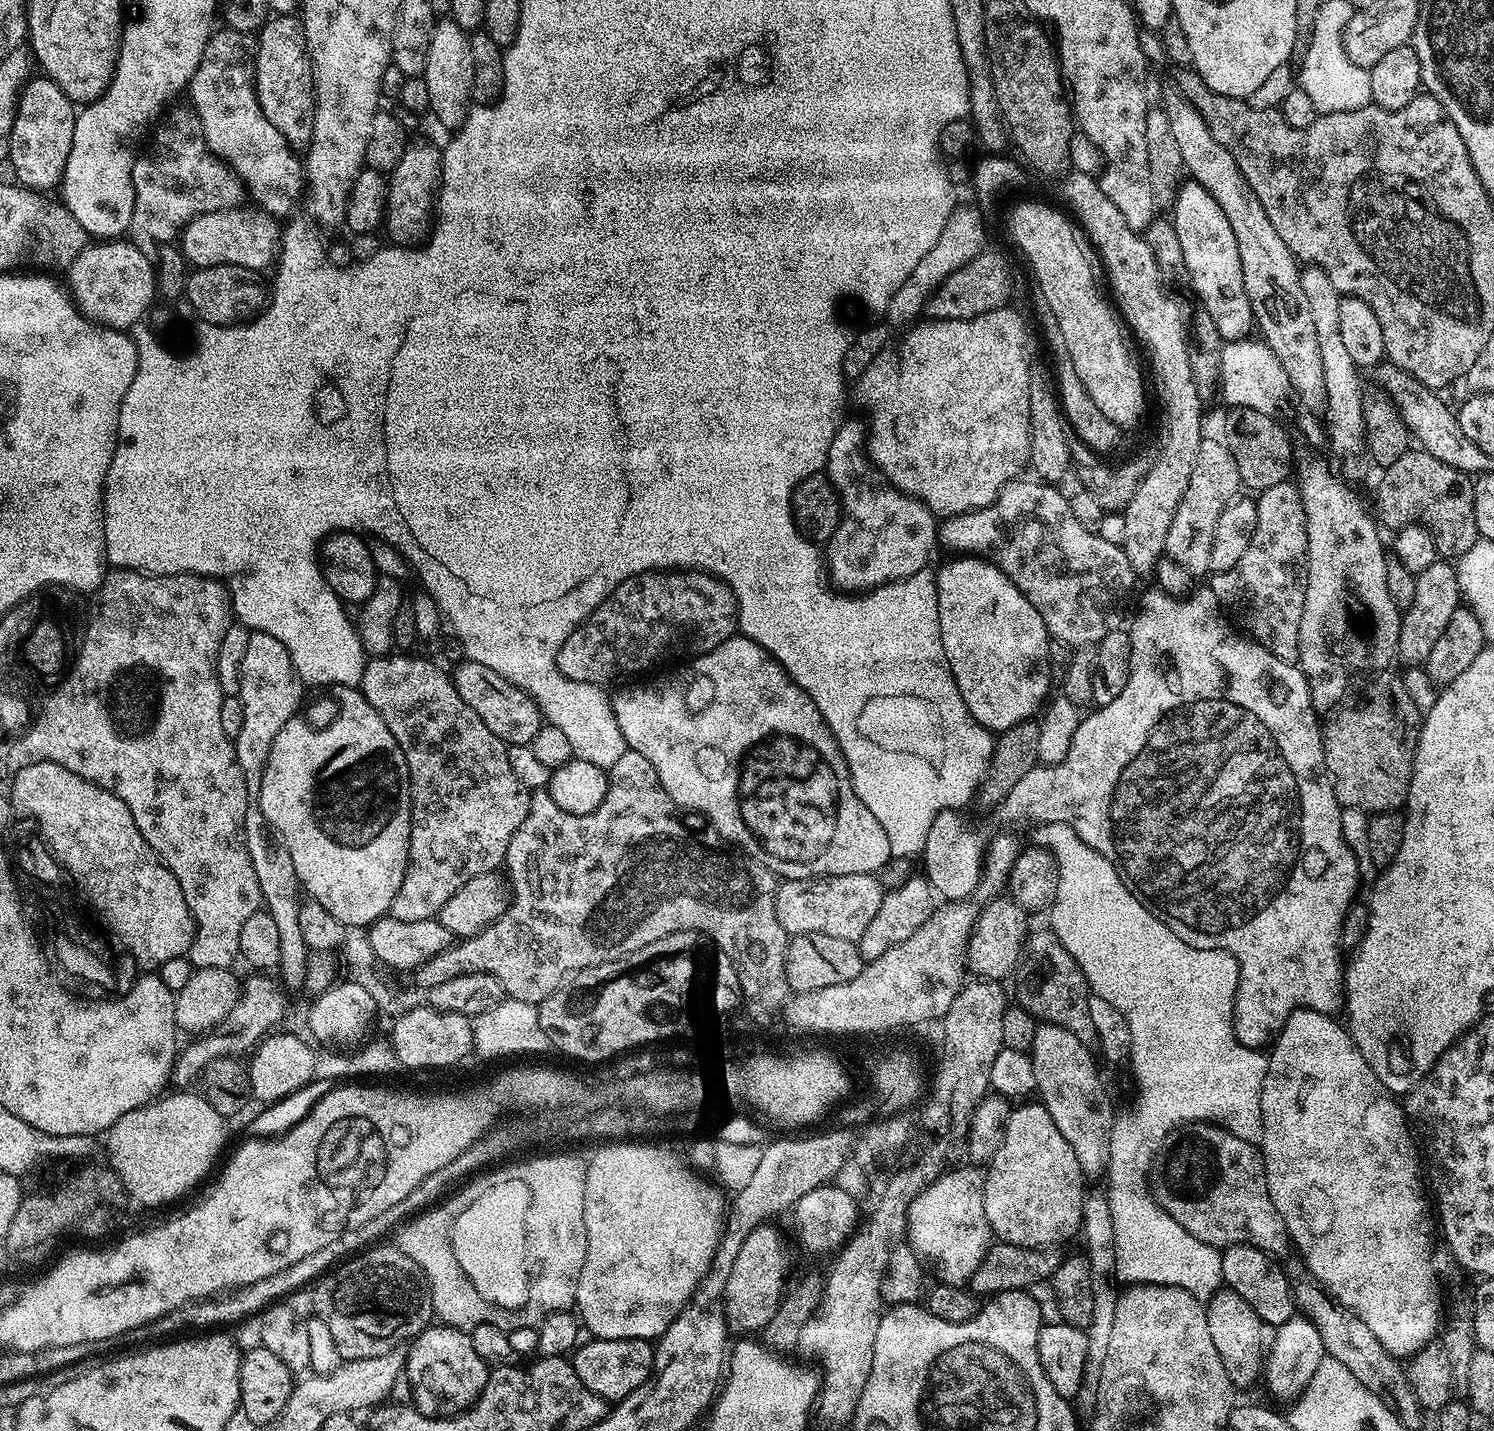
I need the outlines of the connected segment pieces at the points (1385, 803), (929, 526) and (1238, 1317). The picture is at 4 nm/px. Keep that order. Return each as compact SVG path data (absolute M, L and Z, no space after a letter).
M1380 670L1373 676L1376 677L1366 681L1357 696L1348 694L1341 699L1338 707L1331 713L1332 721L1325 723L1322 728L1324 766L1328 779L1332 782L1336 800L1341 809L1360 809L1367 814L1395 812L1405 807L1422 723L1422 708L1420 712L1402 677L1395 676L1392 670Z
M846 420L837 427L834 438L828 441L830 450L826 475L840 495L842 515L840 525L826 540L826 571L837 589L848 594L859 594L905 576L923 573L929 567L927 564L932 556L932 547L938 544L938 520L921 500L899 492L894 485L882 479L879 470L868 459L865 425L860 425L856 420Z
M1229 1288L1217 1289L1206 1306L1210 1338L1218 1349L1218 1356L1226 1368L1226 1376L1230 1378L1235 1389L1250 1387L1259 1381L1264 1356L1264 1325L1253 1308L1237 1292Z

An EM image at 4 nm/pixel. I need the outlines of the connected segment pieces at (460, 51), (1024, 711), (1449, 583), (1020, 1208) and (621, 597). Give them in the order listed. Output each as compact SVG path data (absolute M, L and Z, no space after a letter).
M444 18L432 30L424 67L426 90L432 99L431 115L436 115L448 130L460 127L468 117L474 86L474 54L470 54L470 36L450 18Z
M960 554L954 559L957 560L948 560L938 568L934 583L938 590L940 646L946 650L950 670L970 714L983 728L999 734L1018 722L1033 719L1041 711L1050 685L1042 667L1050 637L1038 610L999 565L979 555Z
M1438 558L1433 564L1426 566L1426 570L1415 573L1415 577L1414 600L1403 613L1400 621L1396 651L1399 663L1420 666L1430 654L1434 642L1438 642L1442 630L1446 630L1446 622L1454 618L1454 610L1461 607L1462 597L1456 564L1447 559Z
M1020 1102L1020 1104L1011 1109L1008 1114L1008 1121L1004 1127L1004 1137L998 1146L998 1150L993 1154L990 1163L986 1168L984 1178L984 1209L986 1210L986 1218L989 1226L992 1227L993 1233L1005 1244L1017 1244L1018 1246L1026 1246L1027 1248L1047 1248L1049 1246L1059 1245L1059 1240L1068 1240L1072 1235L1079 1233L1082 1228L1084 1218L1084 1198L1086 1195L1086 1187L1084 1188L1084 1180L1086 1181L1086 1173L1080 1169L1078 1162L1078 1154L1074 1154L1074 1150L1070 1150L1070 1142L1066 1142L1066 1138L1062 1138L1062 1130L1058 1130L1058 1126L1054 1126L1054 1118L1050 1118L1050 1114L1045 1110L1043 1103L1024 1104L1028 1102Z
M645 570L636 576L628 577L626 582L615 585L612 591L605 595L601 604L588 616L588 619L576 628L562 642L560 653L556 659L557 669L564 675L566 680L578 680L583 684L603 685L603 680L612 680L615 676L632 676L635 672L648 672L651 668L656 668L659 664L664 664L667 660L680 660L685 658L695 658L714 650L722 642L726 642L730 637L737 635L738 632L738 609L736 606L736 595L732 593L732 587L718 576L703 570Z

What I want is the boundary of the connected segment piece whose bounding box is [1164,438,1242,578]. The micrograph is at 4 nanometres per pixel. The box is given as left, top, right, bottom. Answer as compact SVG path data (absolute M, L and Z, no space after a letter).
M1201 439L1198 458L1194 458L1194 470L1190 470L1190 482L1182 494L1182 500L1174 510L1174 520L1166 534L1164 551L1167 559L1178 562L1182 570L1200 578L1210 569L1210 546L1214 543L1214 529L1222 510L1241 495L1242 485L1238 474L1238 462L1223 439Z

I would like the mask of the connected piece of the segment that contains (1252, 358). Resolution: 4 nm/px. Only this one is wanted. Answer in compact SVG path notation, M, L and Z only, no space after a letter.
M1243 338L1230 340L1224 344L1222 362L1220 363L1219 395L1224 395L1228 406L1238 408L1253 408L1263 412L1275 413L1276 407L1283 398L1283 392L1289 391L1290 381L1278 358L1263 339Z

